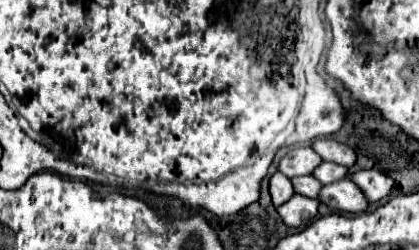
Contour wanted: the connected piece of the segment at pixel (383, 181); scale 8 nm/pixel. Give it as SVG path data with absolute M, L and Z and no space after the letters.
M377 169L357 171L351 179L361 187L361 191L367 195L369 201L381 201L393 189L393 179Z

